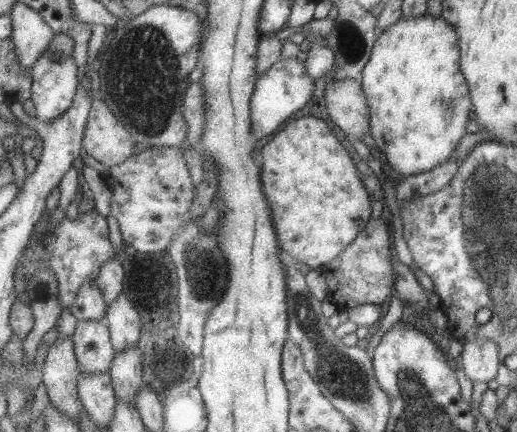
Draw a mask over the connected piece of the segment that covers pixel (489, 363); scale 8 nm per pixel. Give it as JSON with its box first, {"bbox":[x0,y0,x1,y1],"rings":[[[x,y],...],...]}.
{"bbox":[460,338,500,384],"rings":[[[474,338],[462,343],[460,357],[464,374],[470,381],[486,384],[495,379],[500,361],[498,347],[490,339]]]}

